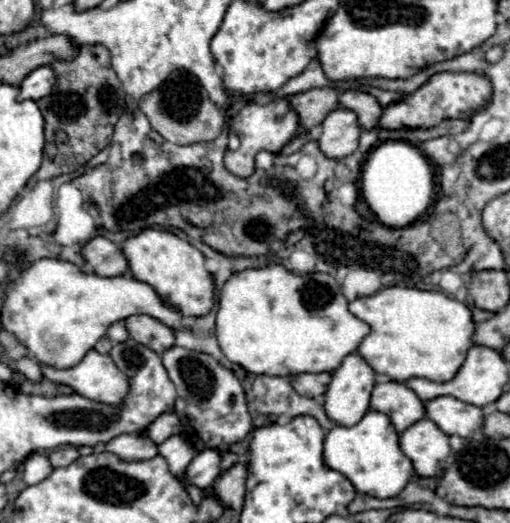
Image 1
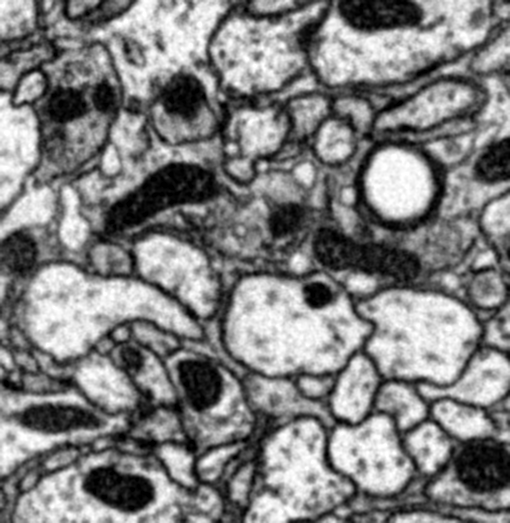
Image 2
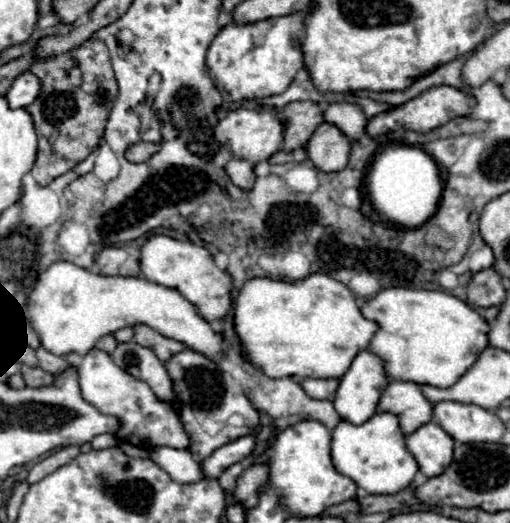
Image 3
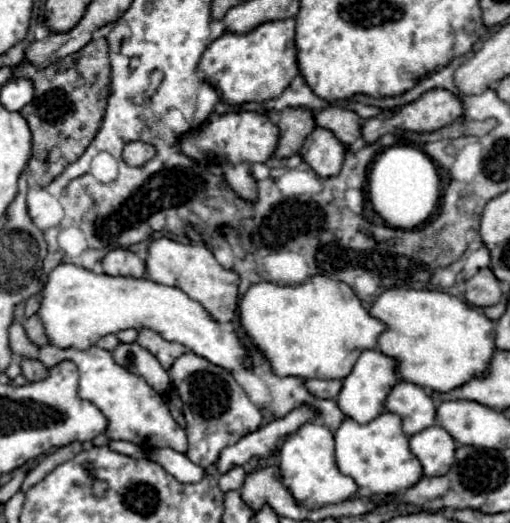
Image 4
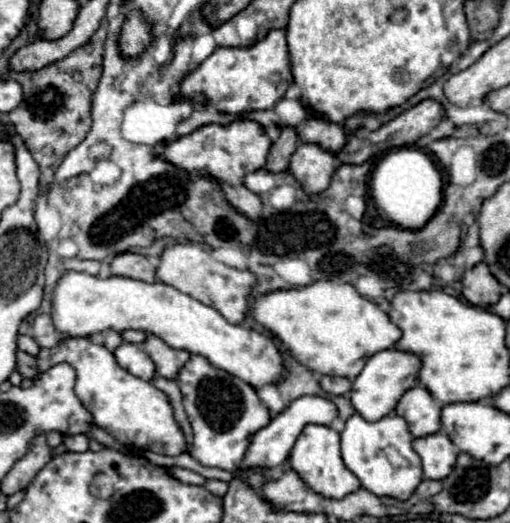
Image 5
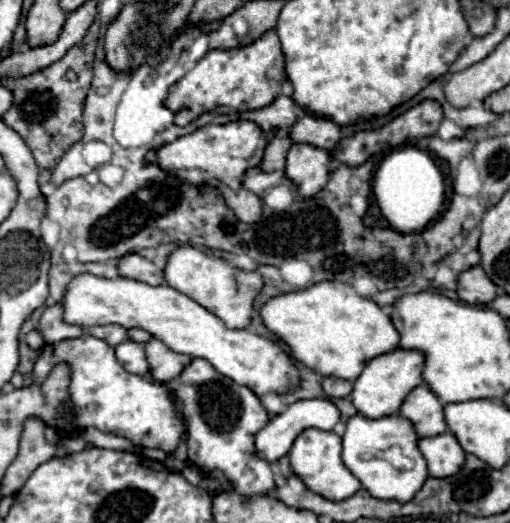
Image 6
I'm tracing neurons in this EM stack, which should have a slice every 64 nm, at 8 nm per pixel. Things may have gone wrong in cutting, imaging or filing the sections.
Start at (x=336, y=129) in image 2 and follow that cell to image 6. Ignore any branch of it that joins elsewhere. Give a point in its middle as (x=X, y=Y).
(x=310, y=168)

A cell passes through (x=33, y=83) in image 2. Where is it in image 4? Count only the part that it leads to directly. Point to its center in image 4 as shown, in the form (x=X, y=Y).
(x=15, y=95)

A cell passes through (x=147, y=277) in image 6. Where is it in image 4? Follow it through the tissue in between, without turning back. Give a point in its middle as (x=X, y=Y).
(x=119, y=262)

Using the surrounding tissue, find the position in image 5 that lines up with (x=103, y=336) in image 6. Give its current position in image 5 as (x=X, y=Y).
(x=102, y=338)

